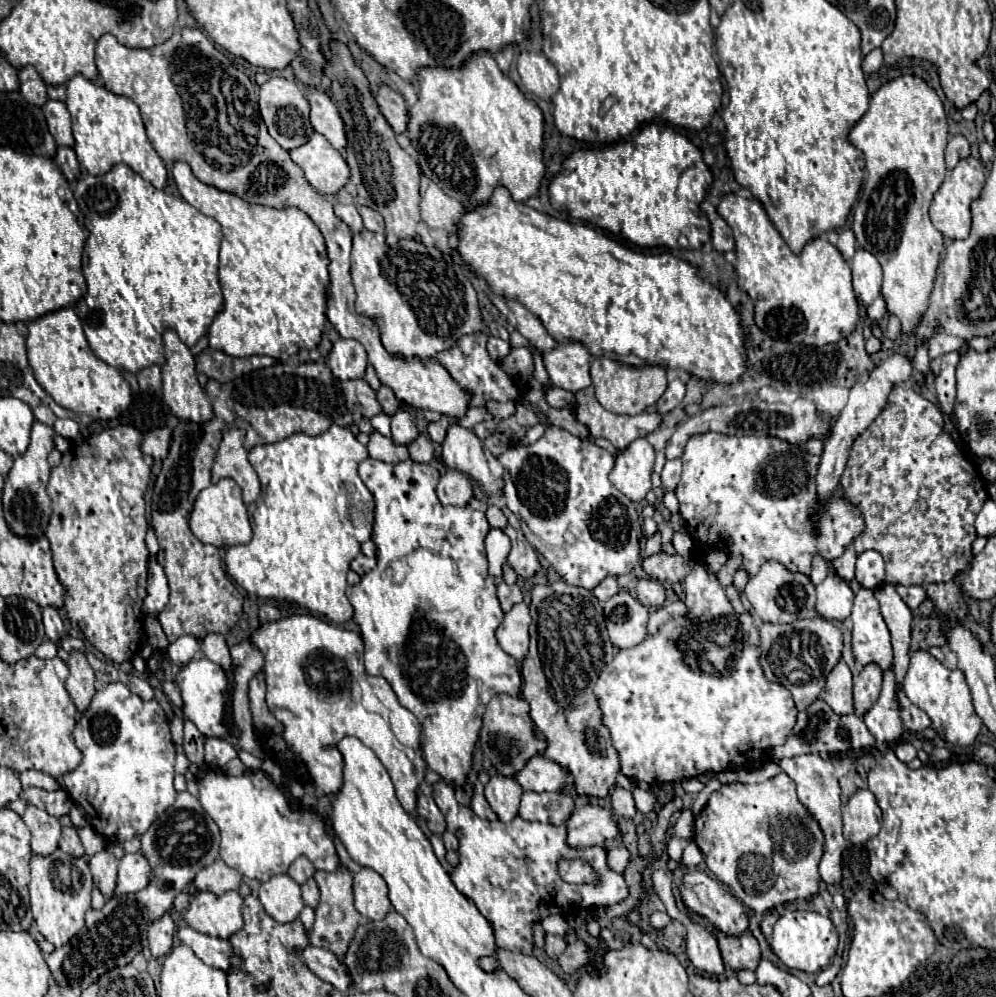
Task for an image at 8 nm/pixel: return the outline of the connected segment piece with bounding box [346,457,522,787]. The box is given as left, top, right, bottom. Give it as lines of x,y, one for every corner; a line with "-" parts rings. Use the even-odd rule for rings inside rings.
368,457
366,461
360,463
360,477
362,477
364,485
370,489
370,493
374,495
374,501
376,501
372,541
378,547
378,565
372,571
368,571
366,575
362,575
362,581
358,585
348,587
346,597
348,597
348,601
354,607
354,621
358,623
362,639
364,639
364,665
366,665
366,673
368,675
382,675
392,685
392,689
394,689
400,705
406,707
406,709
410,709
416,715
416,719
420,721
420,725
422,725
422,737
420,737
422,739
422,755
424,755
424,761
428,763
428,767
434,769
436,773
440,773
448,785
452,785
452,787
464,785
466,775
468,775
470,765
472,765
474,743
478,741
478,733
480,733
480,727
482,727
484,707
488,705
490,697
496,695
496,693
518,695
520,693
520,685
522,685
522,677
520,677
520,669
518,669
516,659
502,651
502,647
498,645
496,635
494,635
496,629
498,629
498,625
504,619
504,613
502,613
498,597
496,597
496,581
494,581
494,577
488,575
488,559
486,559
486,551
484,551
484,537
490,531
488,519
486,519
486,515
482,511
474,511
470,505
466,505
466,507
450,507
450,505
446,507
446,505
442,505
438,501
438,497
436,497
436,485
438,485
440,473
432,465
418,465
412,459
396,463
396,465
390,465
390,463
376,461
376,459
-
394,559
406,559
408,565
412,567
410,573
408,573
408,577
404,579
404,583
400,583
400,585
392,583
390,563

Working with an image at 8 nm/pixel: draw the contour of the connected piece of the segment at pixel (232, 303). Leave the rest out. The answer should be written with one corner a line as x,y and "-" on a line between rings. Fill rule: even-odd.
174,163
172,175
182,197
200,213
216,219
224,233
224,241
220,247
220,285
226,303
208,329
210,347
220,349
232,357
266,355
274,359
278,359
282,351
294,355
300,349
308,351
316,349
316,345
322,339
326,323
328,257
326,257
324,237
320,229
316,229
312,219
294,207
272,209
272,207
252,205
232,193
218,191
212,185
204,185
200,179
192,175
186,163

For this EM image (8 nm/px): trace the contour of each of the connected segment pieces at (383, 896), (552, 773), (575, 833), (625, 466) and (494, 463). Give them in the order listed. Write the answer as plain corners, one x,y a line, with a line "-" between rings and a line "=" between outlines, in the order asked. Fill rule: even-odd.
364,867
354,875
354,907
368,919
384,919
390,913
386,881
374,869
=
532,757
526,767
516,775
516,781
530,791
542,793
542,791
564,791
572,789
574,781
572,775
560,767
556,761
548,757
=
584,805
572,813
566,821
568,825
568,843
572,847
592,847
608,845
618,833
618,821
614,819
608,807
=
636,439
626,451
618,453
616,467
610,473
610,481
628,499
644,501
646,493
652,489
650,475
654,457
654,447
646,439
=
452,425
442,443
442,457
450,469
460,469
460,473
478,481
486,497
502,493
504,469
494,455
484,451
482,441
470,429

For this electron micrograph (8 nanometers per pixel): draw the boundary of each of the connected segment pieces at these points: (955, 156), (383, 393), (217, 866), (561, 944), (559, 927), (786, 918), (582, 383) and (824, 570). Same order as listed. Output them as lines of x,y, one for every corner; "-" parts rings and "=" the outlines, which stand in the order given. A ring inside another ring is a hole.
954,135
946,147
946,167
954,169
956,163
970,155
970,143
964,135
=
380,387
380,391
376,393
378,395
378,401
380,401
380,405
382,405
382,409
384,409
384,413
386,415
394,415
402,405
400,405
400,401
396,399
396,395
392,393
392,389
390,387
=
216,859
212,865
204,867
196,879
194,879
198,891
210,891
210,893
226,893
230,889
238,889
242,883
242,875
228,867
222,859
=
546,935
546,945
544,945
544,951
548,953
548,957
556,959
564,953
566,949
566,941
562,937
556,937
556,935
=
560,914
549,915
540,923
547,933
552,933
560,936
564,936
565,933
571,929
565,916
=
790,911
776,921
770,947
786,967
800,969
806,973
818,973
824,967
828,967
830,959
834,957
836,947
838,947
838,933
832,921
828,917
822,917
820,913
=
564,343
544,355
552,383
566,391
590,387
590,353
582,343
=
816,555
814,561
812,561
812,573
810,573
810,579
814,585
818,585
824,577
828,575
828,563
824,561
824,557

